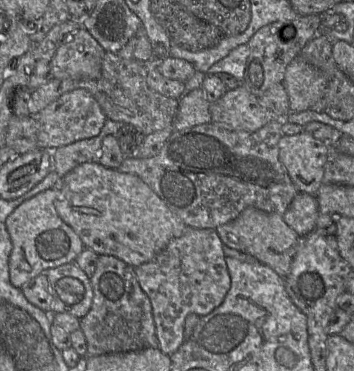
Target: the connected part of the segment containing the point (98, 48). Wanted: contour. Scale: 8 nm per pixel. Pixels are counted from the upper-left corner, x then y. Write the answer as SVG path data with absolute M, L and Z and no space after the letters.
M81 26L67 35L52 60L52 78L99 79L106 51L97 40Z

